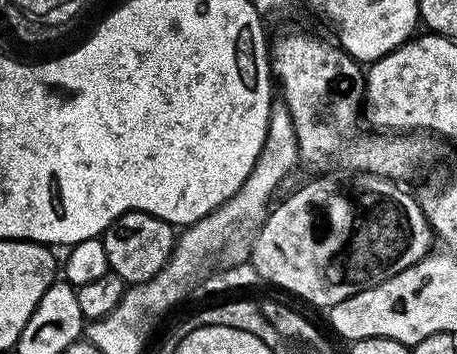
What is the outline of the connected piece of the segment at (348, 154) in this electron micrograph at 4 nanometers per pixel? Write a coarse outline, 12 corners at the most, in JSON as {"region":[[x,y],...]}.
{"region":[[300,28],[270,40],[301,165],[408,182],[431,135],[360,133],[365,73]]}

